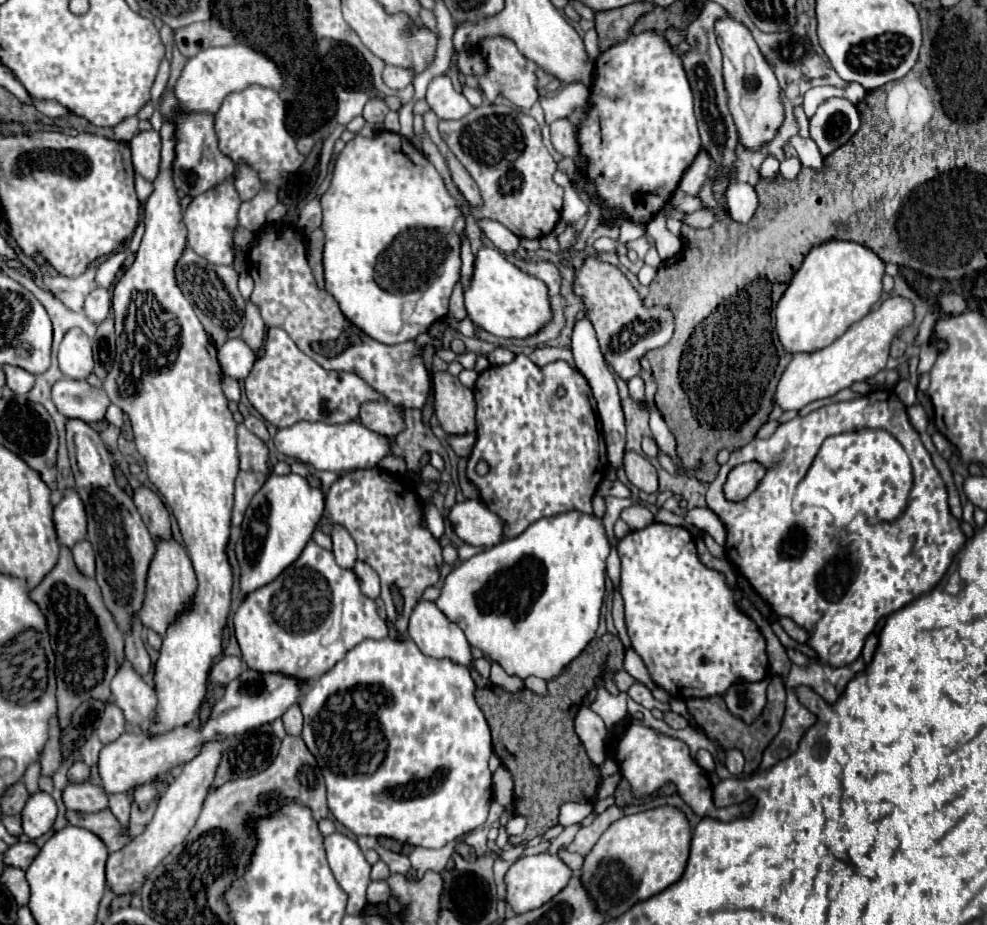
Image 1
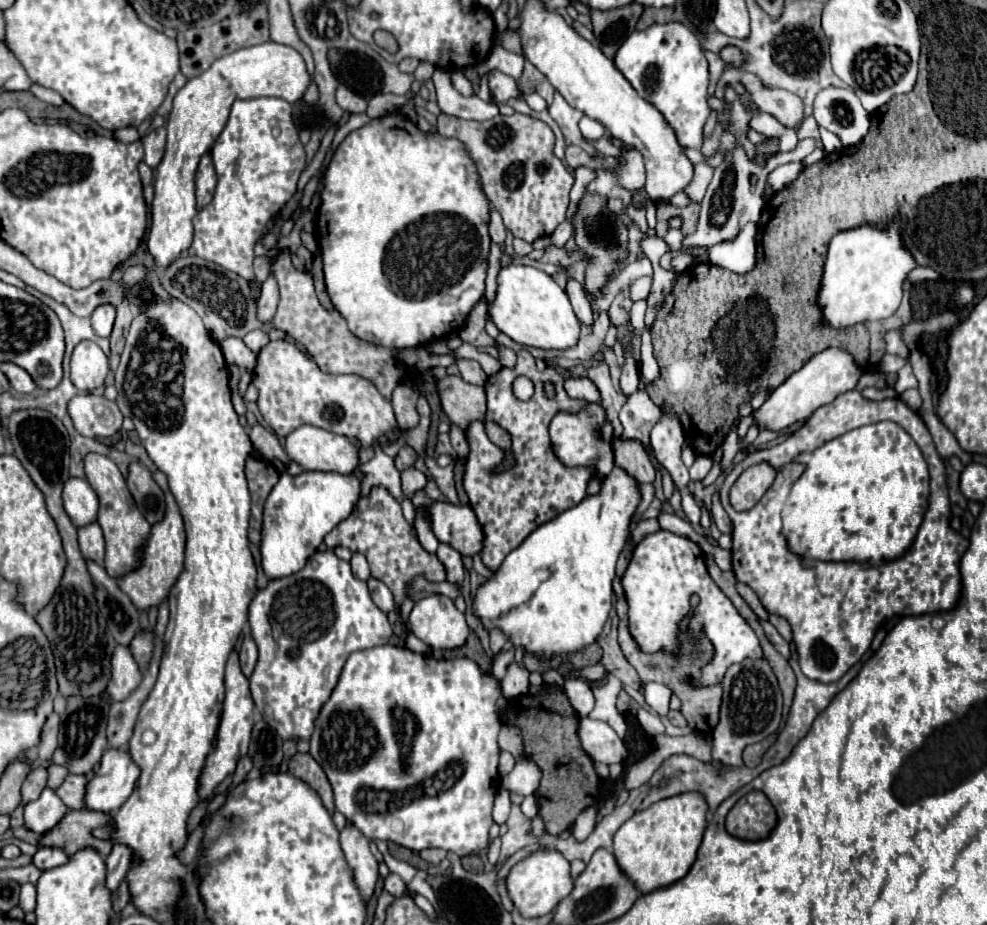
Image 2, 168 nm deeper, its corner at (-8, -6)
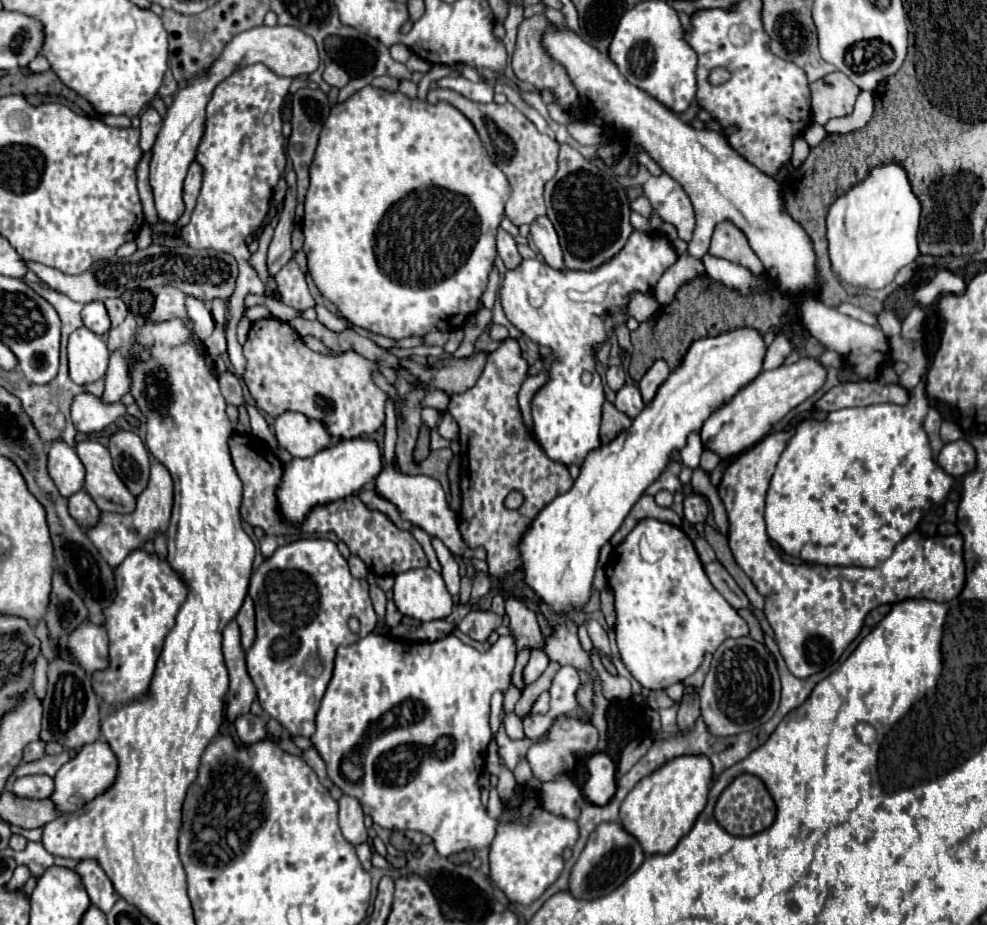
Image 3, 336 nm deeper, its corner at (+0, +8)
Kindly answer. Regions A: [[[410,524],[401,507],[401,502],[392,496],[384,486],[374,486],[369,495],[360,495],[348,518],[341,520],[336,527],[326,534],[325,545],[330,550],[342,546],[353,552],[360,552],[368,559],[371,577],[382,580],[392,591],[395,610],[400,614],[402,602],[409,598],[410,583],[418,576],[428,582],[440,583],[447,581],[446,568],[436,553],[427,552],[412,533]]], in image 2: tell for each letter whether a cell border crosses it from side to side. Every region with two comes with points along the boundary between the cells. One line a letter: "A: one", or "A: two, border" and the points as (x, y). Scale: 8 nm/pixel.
A: one

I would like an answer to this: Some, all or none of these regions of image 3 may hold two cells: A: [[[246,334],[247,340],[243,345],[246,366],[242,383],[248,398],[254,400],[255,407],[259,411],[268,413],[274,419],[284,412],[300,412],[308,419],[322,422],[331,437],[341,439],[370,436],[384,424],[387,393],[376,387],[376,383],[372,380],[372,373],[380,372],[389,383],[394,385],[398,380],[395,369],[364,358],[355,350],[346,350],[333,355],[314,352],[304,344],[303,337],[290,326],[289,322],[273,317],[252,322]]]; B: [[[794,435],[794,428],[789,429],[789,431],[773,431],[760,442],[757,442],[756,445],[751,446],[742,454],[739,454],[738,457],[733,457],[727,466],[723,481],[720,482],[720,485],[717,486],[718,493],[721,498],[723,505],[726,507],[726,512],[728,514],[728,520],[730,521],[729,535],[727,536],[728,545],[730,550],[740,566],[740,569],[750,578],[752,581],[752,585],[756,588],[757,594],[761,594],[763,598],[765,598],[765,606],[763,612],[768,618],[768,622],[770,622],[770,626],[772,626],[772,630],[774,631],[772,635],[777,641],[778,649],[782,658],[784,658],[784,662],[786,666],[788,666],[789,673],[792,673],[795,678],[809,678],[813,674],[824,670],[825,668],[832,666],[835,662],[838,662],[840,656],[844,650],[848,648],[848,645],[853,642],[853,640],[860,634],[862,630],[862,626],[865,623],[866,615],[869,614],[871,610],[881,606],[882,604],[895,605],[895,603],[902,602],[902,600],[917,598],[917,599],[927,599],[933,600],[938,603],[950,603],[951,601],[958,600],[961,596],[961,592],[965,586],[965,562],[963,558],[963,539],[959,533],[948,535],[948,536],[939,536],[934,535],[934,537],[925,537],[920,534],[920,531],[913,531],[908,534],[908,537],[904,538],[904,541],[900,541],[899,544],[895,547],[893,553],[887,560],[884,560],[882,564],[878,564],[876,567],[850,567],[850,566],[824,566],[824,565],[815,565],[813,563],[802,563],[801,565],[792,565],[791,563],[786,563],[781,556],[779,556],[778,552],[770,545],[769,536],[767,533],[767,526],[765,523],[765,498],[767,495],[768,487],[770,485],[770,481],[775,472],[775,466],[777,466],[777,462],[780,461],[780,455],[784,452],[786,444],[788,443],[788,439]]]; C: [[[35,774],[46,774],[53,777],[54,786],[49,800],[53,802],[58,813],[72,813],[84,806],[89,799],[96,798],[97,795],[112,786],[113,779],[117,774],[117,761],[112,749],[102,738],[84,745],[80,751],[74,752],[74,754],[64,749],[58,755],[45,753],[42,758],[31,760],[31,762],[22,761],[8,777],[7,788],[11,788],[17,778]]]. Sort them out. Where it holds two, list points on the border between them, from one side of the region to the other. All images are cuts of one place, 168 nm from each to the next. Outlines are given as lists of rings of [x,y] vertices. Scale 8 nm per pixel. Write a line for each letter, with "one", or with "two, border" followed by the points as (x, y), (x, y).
A: one
B: one
C: two, border (72, 754), (55, 772), (54, 776)

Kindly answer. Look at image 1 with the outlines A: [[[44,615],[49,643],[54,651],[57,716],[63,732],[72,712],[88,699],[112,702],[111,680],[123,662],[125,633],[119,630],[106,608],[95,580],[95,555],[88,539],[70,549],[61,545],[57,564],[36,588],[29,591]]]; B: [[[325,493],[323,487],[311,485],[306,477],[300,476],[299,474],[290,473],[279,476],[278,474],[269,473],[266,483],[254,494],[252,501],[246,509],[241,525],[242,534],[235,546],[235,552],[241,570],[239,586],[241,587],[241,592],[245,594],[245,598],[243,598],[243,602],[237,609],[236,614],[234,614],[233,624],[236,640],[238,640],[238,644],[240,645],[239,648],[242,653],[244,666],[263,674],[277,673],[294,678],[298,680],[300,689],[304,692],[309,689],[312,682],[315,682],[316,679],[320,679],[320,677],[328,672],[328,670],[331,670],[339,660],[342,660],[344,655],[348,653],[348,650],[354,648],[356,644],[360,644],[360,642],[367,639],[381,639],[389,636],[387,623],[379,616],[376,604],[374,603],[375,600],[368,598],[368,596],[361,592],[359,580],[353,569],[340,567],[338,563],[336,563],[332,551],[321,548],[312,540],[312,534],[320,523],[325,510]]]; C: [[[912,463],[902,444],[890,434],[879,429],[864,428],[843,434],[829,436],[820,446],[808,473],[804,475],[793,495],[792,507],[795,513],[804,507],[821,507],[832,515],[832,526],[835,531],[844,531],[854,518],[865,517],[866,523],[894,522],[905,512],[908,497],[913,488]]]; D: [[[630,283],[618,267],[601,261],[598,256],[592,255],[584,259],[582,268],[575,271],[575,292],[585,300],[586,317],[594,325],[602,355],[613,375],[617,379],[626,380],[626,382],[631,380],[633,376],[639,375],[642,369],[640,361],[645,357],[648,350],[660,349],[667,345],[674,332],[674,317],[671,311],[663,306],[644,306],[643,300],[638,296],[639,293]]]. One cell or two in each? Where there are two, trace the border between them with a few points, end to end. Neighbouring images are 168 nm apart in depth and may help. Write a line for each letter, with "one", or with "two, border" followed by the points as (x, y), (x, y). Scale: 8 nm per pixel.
A: two, border (71, 549), (72, 561), (76, 568), (85, 576), (94, 577)
B: two, border (311, 538), (305, 544), (299, 556), (276, 577), (245, 595)
C: one
D: one

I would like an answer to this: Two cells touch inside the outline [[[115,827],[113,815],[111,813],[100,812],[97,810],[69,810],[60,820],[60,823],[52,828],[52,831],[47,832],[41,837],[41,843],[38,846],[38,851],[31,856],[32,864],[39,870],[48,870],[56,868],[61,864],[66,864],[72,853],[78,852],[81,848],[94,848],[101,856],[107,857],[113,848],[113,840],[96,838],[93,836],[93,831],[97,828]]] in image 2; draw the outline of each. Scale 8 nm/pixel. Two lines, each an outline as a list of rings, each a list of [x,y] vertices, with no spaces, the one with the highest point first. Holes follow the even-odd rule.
[[[69,810],[60,820],[60,823],[52,828],[52,831],[47,832],[41,837],[41,845],[49,846],[51,848],[61,848],[67,856],[71,856],[72,853],[78,852],[81,848],[94,848],[101,856],[107,857],[113,848],[113,840],[96,838],[93,836],[93,831],[97,828],[115,827],[113,815],[111,813],[100,812],[97,810]]]
[[[38,846],[38,851],[31,856],[32,864],[39,870],[48,870],[50,868],[56,868],[61,864],[68,862],[69,856],[61,848],[51,848],[49,846]]]

